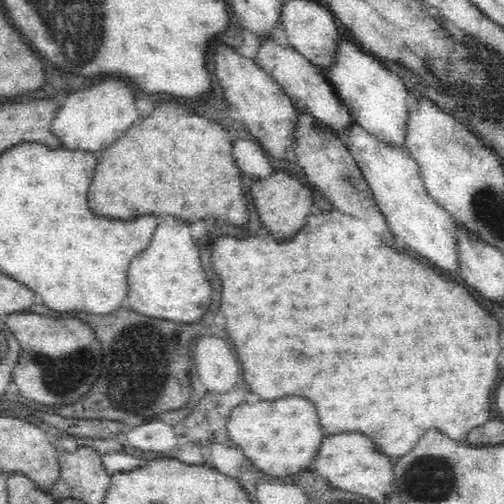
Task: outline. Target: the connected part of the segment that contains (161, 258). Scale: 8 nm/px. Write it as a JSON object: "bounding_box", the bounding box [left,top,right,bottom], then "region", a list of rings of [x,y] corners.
{"bounding_box":[126,218,210,322],"region":[[[166,218],[157,226],[150,236],[150,246],[146,246],[138,258],[132,258],[126,268],[126,304],[142,316],[172,322],[194,322],[202,316],[210,302],[210,286],[200,268],[198,248],[192,244],[186,222]]]}

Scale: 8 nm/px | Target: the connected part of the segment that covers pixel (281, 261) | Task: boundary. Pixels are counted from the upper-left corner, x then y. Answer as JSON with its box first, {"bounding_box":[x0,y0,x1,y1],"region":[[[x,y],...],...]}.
{"bounding_box":[212,209,502,460],"region":[[[333,209],[330,214],[308,215],[308,220],[298,234],[294,234],[292,242],[276,244],[270,236],[254,236],[254,238],[218,238],[212,250],[212,270],[222,280],[220,290],[220,312],[224,316],[224,330],[234,344],[236,360],[240,364],[240,376],[248,390],[256,394],[260,400],[272,400],[282,396],[304,396],[308,398],[316,414],[320,418],[321,434],[337,435],[342,433],[362,434],[372,441],[375,449],[385,456],[394,456],[392,460],[406,454],[413,448],[414,442],[422,436],[426,428],[438,428],[440,432],[455,441],[463,442],[464,436],[474,426],[480,426],[490,418],[490,390],[496,382],[496,356],[500,354],[500,331],[502,320],[496,320],[484,308],[480,308],[470,294],[466,294],[464,284],[449,281],[448,278],[436,274],[424,263],[414,262],[410,256],[390,250],[388,246],[356,246],[354,244],[354,217],[338,214]]]}

